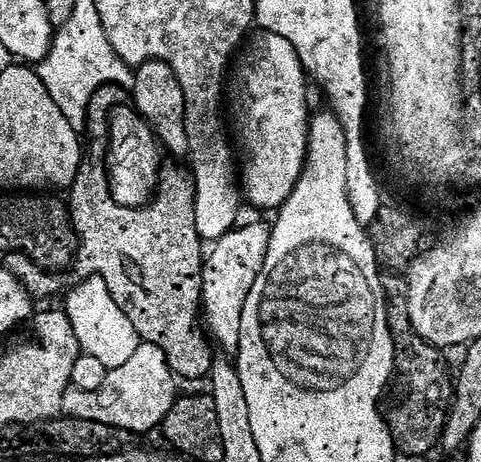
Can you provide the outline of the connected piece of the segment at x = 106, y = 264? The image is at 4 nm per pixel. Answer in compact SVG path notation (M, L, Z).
M104 87L99 89L95 93L93 99L91 99L89 118L87 126L87 134L93 140L87 143L87 162L84 164L83 170L77 177L77 182L73 184L71 190L68 192L69 199L67 198L67 206L69 213L72 216L77 216L77 225L80 228L81 235L84 235L85 251L89 251L89 255L100 256L98 260L99 276L105 279L107 285L110 287L111 293L114 295L115 301L118 302L119 308L123 309L127 317L131 319L131 324L135 325L135 329L141 335L142 340L151 345L158 346L159 349L166 354L169 367L172 368L174 376L180 377L182 380L185 379L205 379L208 380L213 374L213 361L215 358L215 352L209 348L209 343L205 340L206 332L200 331L197 328L197 315L202 314L203 311L203 300L201 297L201 290L203 289L203 273L205 272L205 260L206 256L201 255L201 246L203 246L203 240L199 229L197 228L197 211L189 211L189 203L173 203L173 198L166 194L161 199L161 204L158 205L157 211L145 211L149 209L134 209L132 207L125 206L124 203L118 203L117 198L111 193L109 188L109 173L107 170L107 156L109 153L109 117L111 112L118 108L126 106L127 99L125 99L126 92L120 87Z

